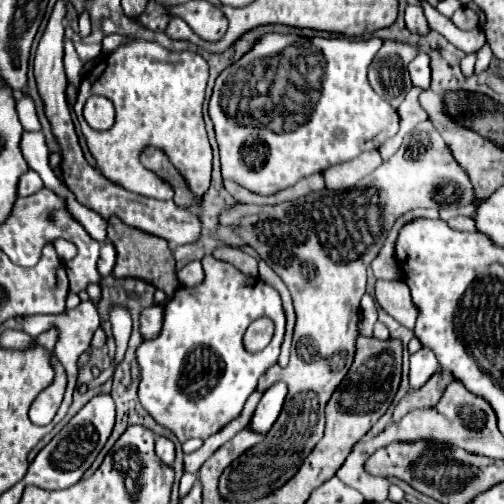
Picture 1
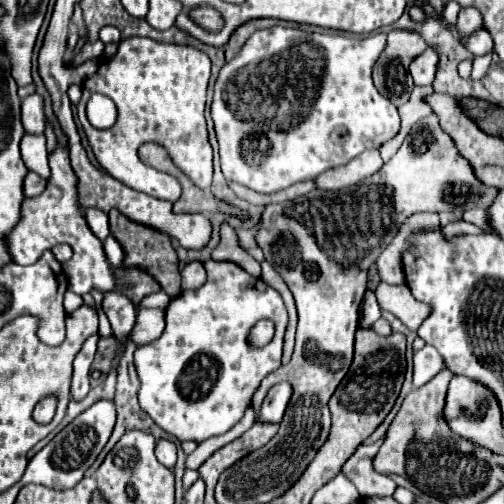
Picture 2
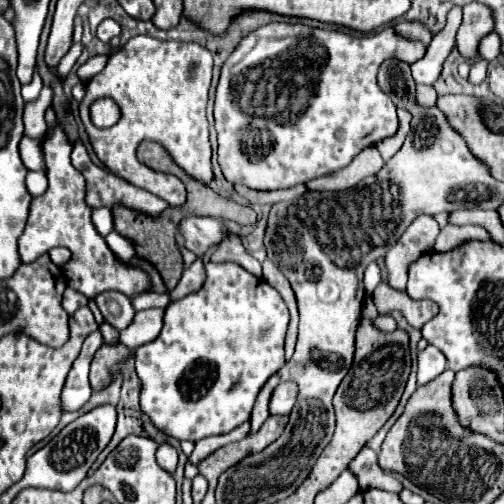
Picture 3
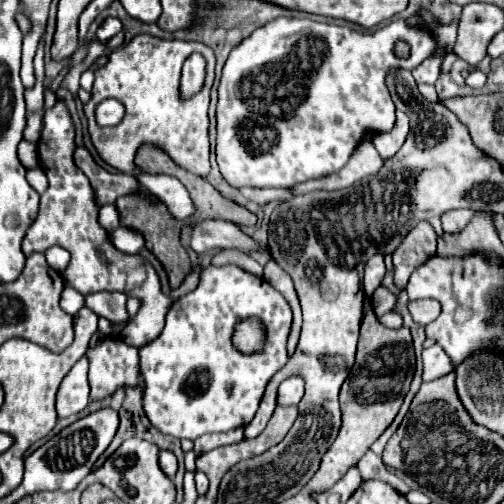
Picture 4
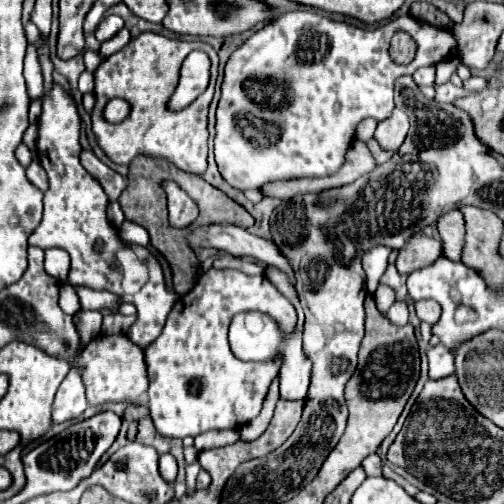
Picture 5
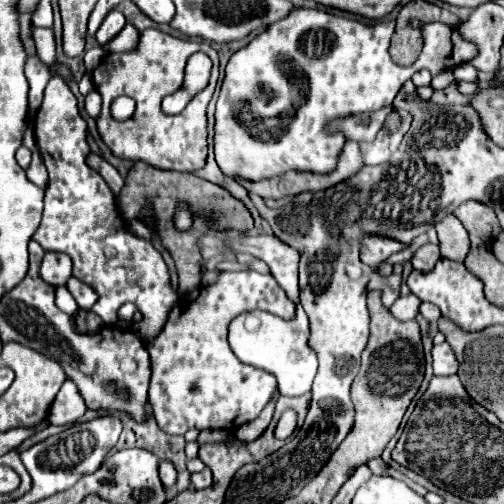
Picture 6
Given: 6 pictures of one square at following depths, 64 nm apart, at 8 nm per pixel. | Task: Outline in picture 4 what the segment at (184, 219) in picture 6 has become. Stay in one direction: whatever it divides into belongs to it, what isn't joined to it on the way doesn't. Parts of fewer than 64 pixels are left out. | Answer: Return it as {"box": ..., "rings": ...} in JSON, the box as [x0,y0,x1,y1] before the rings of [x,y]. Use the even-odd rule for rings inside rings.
{"box":[83,34,216,220],"rings":[[[138,34],[128,44],[114,50],[108,56],[106,66],[94,72],[96,80],[92,88],[92,100],[83,105],[89,134],[100,156],[116,170],[134,176],[148,192],[156,194],[168,206],[168,212],[176,220],[184,220],[194,214],[194,204],[186,188],[176,178],[148,176],[138,172],[134,164],[134,156],[142,144],[164,144],[164,152],[180,168],[198,176],[206,176],[210,172],[208,104],[210,104],[210,88],[214,82],[214,66],[216,66],[216,56],[212,48],[206,48],[206,44],[202,42],[160,39],[150,34]],[[192,52],[200,52],[206,58],[206,84],[202,92],[182,102],[180,90],[178,90],[180,70],[184,60]],[[106,98],[116,98],[126,106],[126,116],[116,126],[96,124],[96,106]]]}

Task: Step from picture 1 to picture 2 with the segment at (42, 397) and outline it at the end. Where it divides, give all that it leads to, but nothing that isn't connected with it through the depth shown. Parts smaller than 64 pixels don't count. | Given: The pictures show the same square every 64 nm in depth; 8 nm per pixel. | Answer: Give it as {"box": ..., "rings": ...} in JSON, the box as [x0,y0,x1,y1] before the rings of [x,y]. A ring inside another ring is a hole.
{"box":[34,396,57,424],"rings":[[[47,396],[36,406],[36,410],[34,410],[34,420],[36,422],[40,422],[40,424],[46,424],[46,422],[50,422],[52,420],[52,416],[54,416],[54,410],[56,410],[57,406],[57,398],[56,396]]]}

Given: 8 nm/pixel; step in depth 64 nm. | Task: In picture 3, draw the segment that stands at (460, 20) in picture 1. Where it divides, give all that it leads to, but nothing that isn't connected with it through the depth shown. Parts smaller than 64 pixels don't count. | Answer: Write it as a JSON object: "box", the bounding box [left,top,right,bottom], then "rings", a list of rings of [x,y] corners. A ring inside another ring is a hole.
{"box":[456,2,494,60],"rings":[[[476,2],[466,4],[464,18],[462,18],[462,24],[460,24],[458,36],[456,36],[458,52],[468,60],[476,58],[480,40],[490,32],[494,32],[492,10],[484,4],[476,4]]]}

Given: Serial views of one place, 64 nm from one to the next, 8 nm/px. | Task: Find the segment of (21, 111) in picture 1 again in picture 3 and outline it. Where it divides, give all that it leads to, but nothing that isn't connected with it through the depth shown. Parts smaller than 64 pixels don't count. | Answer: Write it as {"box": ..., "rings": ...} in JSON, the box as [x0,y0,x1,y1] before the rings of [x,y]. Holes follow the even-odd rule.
{"box":[24,86,52,138],"rings":[[[46,86],[40,94],[40,98],[36,102],[28,102],[26,108],[24,108],[24,134],[28,138],[44,138],[48,126],[46,126],[46,120],[44,120],[44,112],[48,108],[48,104],[52,102],[52,88]]]}

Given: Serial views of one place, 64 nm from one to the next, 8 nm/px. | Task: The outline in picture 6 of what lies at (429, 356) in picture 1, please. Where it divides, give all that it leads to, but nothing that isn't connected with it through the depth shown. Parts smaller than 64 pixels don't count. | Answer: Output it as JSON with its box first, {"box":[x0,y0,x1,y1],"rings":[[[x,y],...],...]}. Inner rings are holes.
{"box":[432,342,458,376],"rings":[[[448,342],[434,346],[432,358],[434,358],[434,374],[450,376],[450,374],[458,372],[458,360],[456,360],[456,354],[452,352]]]}

